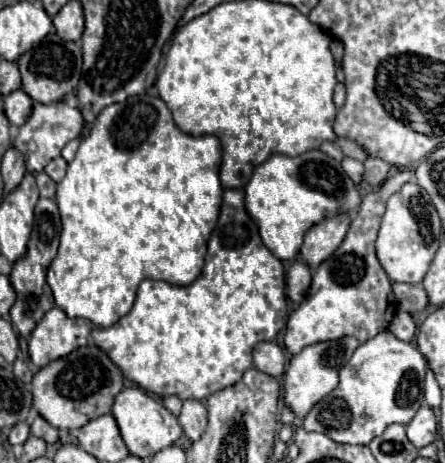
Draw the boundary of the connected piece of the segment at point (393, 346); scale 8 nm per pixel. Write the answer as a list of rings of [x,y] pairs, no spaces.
[[[389,330],[379,332],[375,338],[363,342],[347,366],[339,372],[339,386],[317,402],[303,420],[303,428],[321,432],[339,444],[369,444],[375,436],[381,436],[389,424],[407,424],[423,404],[423,382],[425,382],[425,358],[409,342],[397,340]]]

